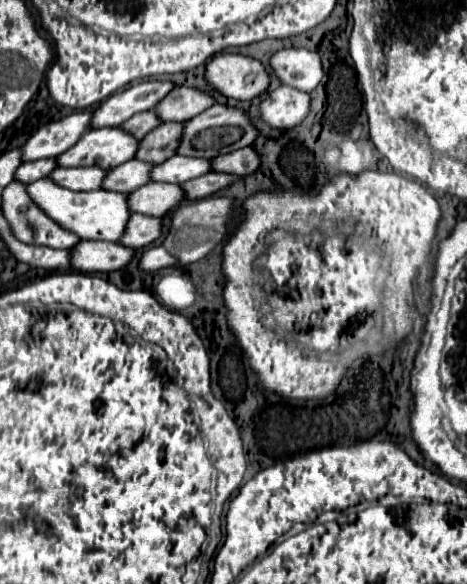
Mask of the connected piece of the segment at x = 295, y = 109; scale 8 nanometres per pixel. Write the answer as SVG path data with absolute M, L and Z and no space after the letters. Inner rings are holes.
M280 86L266 94L260 104L262 120L274 128L294 128L308 118L312 106L312 96L308 92L296 90L292 86Z

